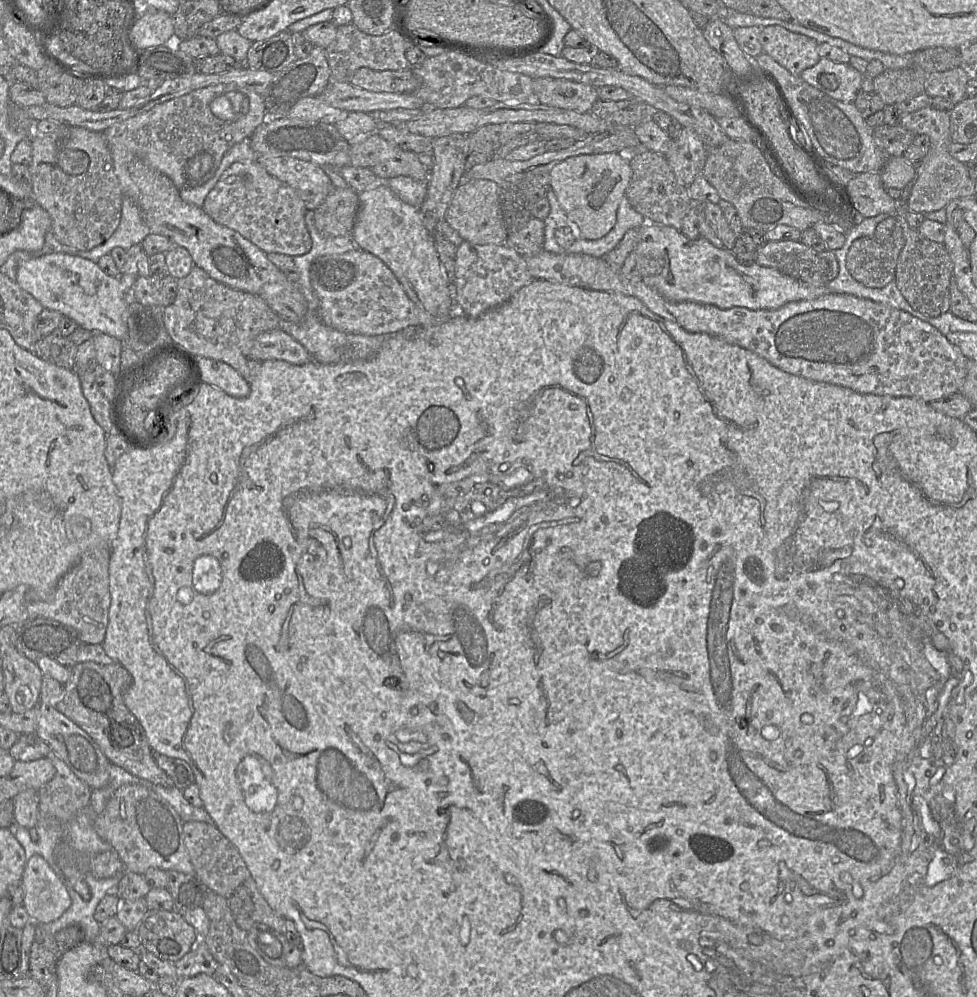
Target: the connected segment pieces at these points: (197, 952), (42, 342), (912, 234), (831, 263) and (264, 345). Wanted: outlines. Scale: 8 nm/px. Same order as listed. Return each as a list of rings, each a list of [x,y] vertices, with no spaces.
[[[202,939],[174,964],[179,978],[190,978],[202,973],[213,976],[219,965]]]
[[[50,334],[38,340],[34,354],[59,367],[73,370],[76,351],[77,346],[68,337]]]
[[[915,179],[901,190],[901,198],[896,200],[895,217],[889,216],[881,221],[875,229],[874,238],[878,242],[884,242],[891,236],[896,223],[901,226],[905,244],[896,265],[897,288],[912,308],[927,316],[938,317],[950,310],[950,279],[953,276],[953,263],[943,244],[926,239],[907,223],[906,214],[909,212],[907,201],[914,183]]]
[[[768,241],[759,249],[755,263],[813,286],[826,286],[839,273],[833,251],[817,251],[800,241]]]
[[[280,328],[259,334],[251,348],[251,357],[261,362],[283,360],[294,365],[312,360],[305,347]]]

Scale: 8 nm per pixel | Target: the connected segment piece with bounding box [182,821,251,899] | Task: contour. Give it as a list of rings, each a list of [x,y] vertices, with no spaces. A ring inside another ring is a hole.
[[[187,821],[182,825],[183,839],[197,879],[207,888],[229,898],[251,876],[238,849],[219,831],[215,824]]]

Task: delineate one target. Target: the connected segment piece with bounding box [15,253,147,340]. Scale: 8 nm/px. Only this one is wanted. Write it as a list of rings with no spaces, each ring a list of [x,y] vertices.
[[[52,253],[22,261],[15,282],[44,309],[57,311],[91,332],[102,332],[119,340],[128,334],[129,318],[136,327],[147,310],[141,303],[129,307],[135,299],[126,293],[119,277],[107,275],[97,263],[77,255]]]

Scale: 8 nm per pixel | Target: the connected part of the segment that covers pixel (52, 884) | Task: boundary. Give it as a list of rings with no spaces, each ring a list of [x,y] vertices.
[[[35,854],[27,860],[22,876],[23,907],[39,922],[57,920],[70,907],[67,887],[48,862]]]

